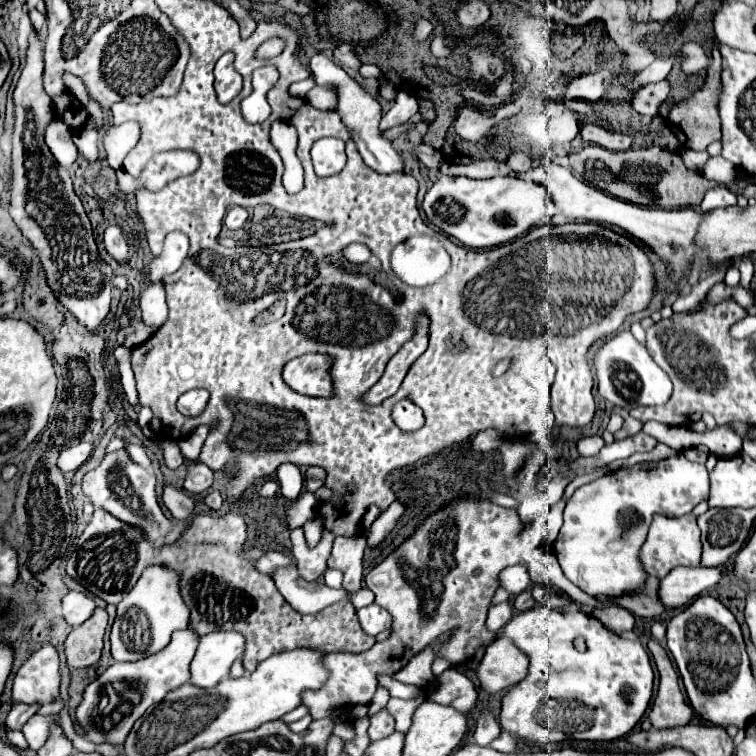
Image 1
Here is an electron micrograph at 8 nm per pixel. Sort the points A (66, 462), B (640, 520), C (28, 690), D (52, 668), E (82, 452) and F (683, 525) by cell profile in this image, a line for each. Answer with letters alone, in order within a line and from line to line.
A E
B
C D
F

